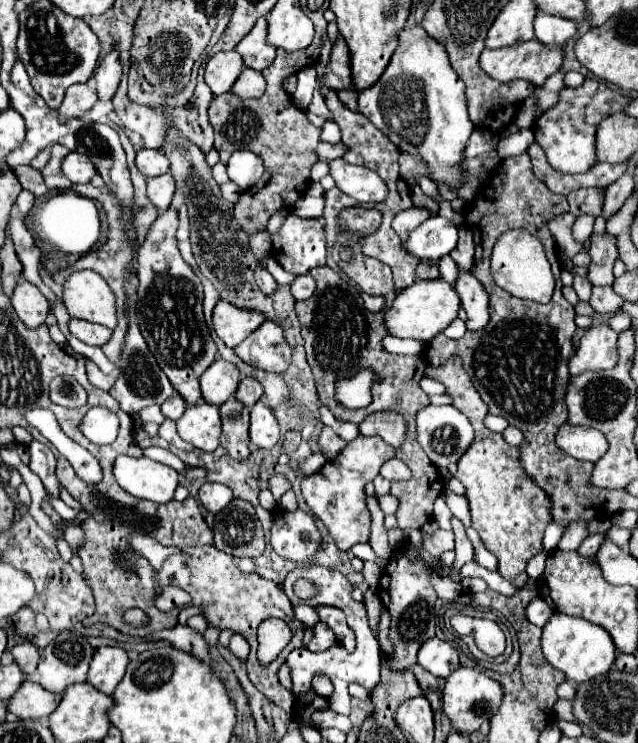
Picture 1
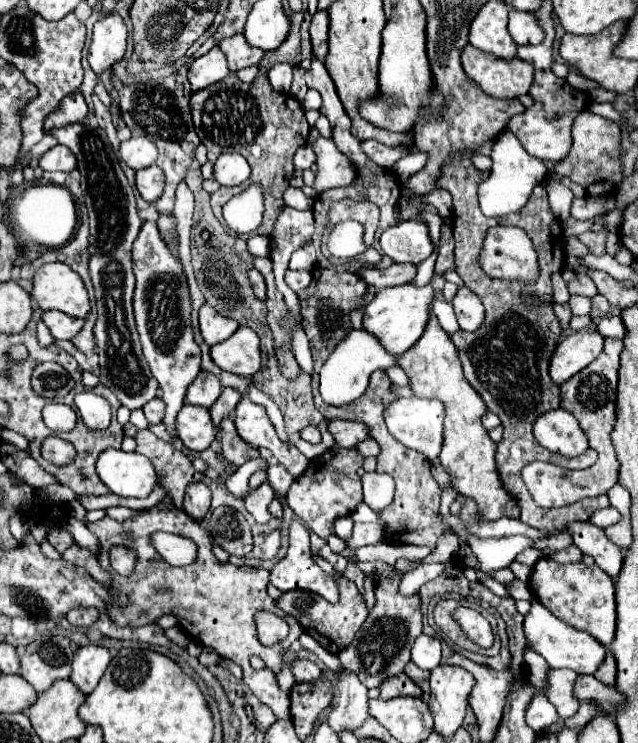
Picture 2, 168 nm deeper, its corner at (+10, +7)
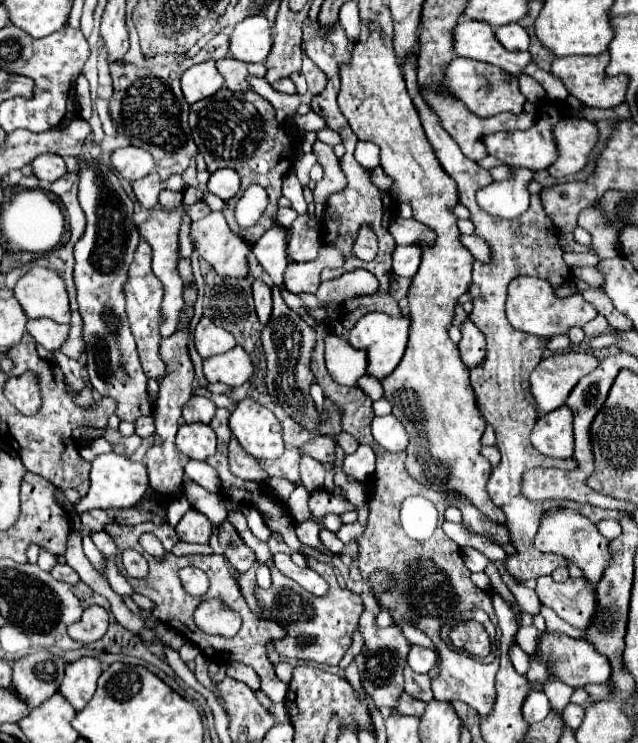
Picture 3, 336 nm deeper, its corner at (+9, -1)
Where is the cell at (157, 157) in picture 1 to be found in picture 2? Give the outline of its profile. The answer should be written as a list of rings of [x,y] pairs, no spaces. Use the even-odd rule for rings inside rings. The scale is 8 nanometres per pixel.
[[[130,138],[120,144],[120,158],[132,170],[142,170],[156,162],[156,146],[148,138]]]

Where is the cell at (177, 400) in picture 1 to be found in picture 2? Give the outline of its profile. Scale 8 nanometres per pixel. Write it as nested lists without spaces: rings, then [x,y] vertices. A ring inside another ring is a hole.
[[[160,398],[150,400],[142,410],[144,410],[144,416],[146,416],[146,420],[148,420],[150,424],[158,424],[158,422],[162,422],[162,418],[164,418],[164,402],[162,402]]]

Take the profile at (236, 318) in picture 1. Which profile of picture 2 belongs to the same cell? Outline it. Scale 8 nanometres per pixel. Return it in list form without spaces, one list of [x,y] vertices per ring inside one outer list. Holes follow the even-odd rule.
[[[206,304],[200,308],[200,334],[208,346],[224,342],[236,330],[238,330],[238,322],[216,314],[214,308],[210,308]]]

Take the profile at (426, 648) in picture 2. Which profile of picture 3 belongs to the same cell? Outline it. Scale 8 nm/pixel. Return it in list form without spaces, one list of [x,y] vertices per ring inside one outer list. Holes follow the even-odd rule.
[[[411,646],[407,662],[415,672],[427,674],[437,664],[437,652],[429,650],[429,648],[423,648],[423,646]]]

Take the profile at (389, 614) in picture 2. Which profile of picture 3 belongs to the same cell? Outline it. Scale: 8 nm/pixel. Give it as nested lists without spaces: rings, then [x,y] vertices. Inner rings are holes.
[[[365,610],[359,620],[359,632],[365,640],[365,648],[359,656],[355,656],[355,664],[359,666],[361,682],[367,694],[375,700],[377,708],[387,706],[395,712],[395,702],[399,694],[403,692],[403,668],[407,664],[407,654],[411,648],[411,642],[403,636],[399,626],[389,628],[377,628],[375,626],[375,614],[371,610]]]

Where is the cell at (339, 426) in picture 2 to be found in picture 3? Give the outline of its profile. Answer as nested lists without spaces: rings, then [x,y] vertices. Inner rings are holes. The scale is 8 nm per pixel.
[[[319,436],[319,438],[311,438],[307,444],[303,444],[299,448],[301,454],[309,454],[315,460],[329,464],[335,460],[335,450],[337,450],[337,436]]]

